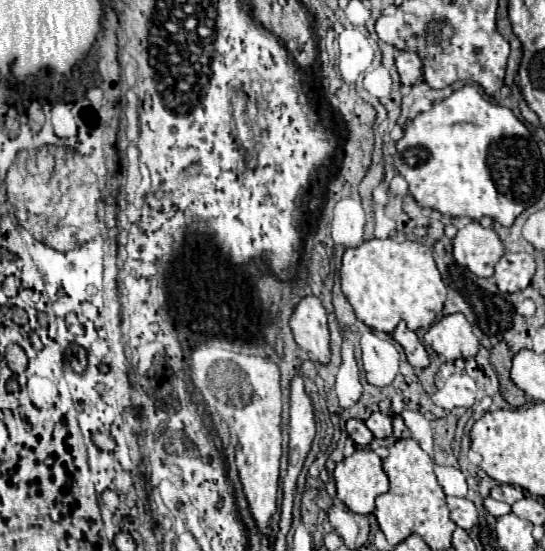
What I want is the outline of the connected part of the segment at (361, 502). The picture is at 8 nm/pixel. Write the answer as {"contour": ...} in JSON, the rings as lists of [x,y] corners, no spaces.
{"contour":[[[356,449],[352,457],[340,461],[334,469],[338,499],[352,513],[372,513],[374,499],[388,491],[388,479],[382,471],[382,459],[368,449]]]}

